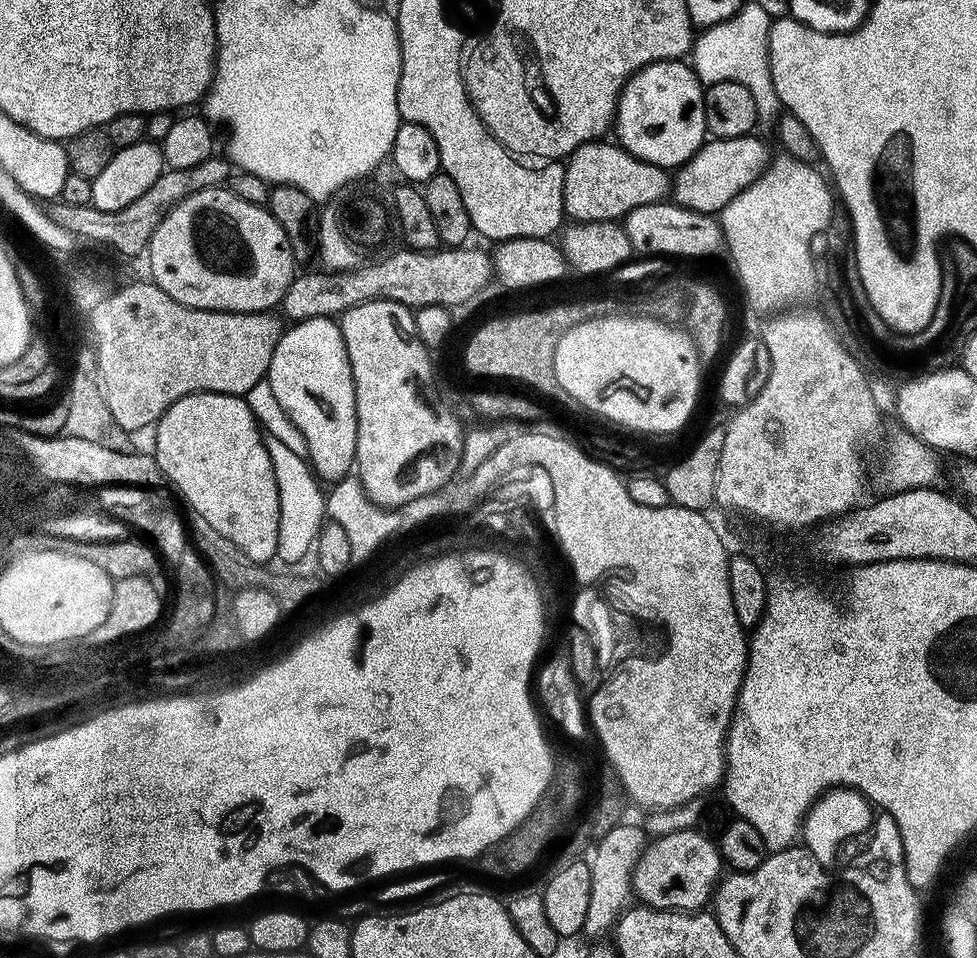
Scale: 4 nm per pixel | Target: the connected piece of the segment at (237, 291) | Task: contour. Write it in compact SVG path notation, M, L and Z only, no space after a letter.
M226 186L198 190L196 194L190 194L186 198L182 198L162 218L162 222L158 226L158 230L154 230L147 248L150 252L151 269L153 270L151 279L155 284L162 290L166 290L166 294L170 294L172 300L177 300L179 304L187 308L197 308L198 310L210 310L211 312L266 312L275 309L281 303L292 280L298 275L298 269L296 269L298 261L295 252L292 250L292 244L284 237L282 226L278 226L278 222L274 222L274 218L269 214L267 207L263 204L246 202L243 198L238 198L238 194L234 194Z

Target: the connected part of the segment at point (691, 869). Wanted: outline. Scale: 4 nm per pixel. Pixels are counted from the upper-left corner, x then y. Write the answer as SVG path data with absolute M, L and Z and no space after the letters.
M696 828L678 830L655 838L647 845L632 876L632 890L635 899L649 908L699 913L707 909L713 899L716 886L722 879L720 868L720 850L713 837L711 840L703 836Z

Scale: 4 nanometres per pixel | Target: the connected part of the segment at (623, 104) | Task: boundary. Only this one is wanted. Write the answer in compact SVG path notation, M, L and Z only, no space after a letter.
M679 60L654 62L635 72L620 92L616 107L614 136L621 148L642 162L675 170L702 147L708 136L705 85L696 77L691 63Z

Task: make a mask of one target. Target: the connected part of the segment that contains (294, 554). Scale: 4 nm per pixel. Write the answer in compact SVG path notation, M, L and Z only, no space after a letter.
M264 436L264 445L274 466L275 482L279 494L279 538L276 556L283 565L299 561L317 543L318 535L326 522L326 496L321 492L317 477L306 458L293 453L277 438Z

